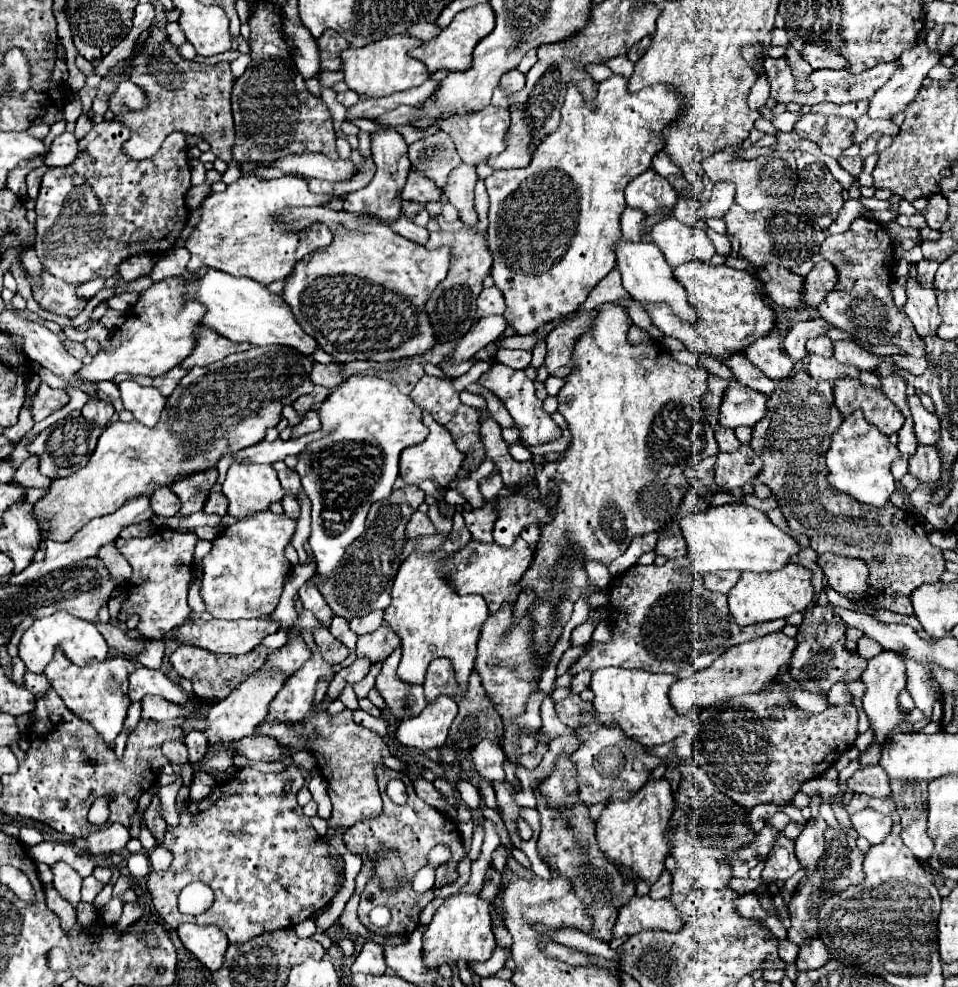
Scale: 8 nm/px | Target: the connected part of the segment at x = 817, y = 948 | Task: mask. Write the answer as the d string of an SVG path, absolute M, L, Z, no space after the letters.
M808 939L798 953L796 959L796 967L798 971L808 971L808 969L820 969L822 965L826 965L832 959L828 947L824 945L822 939Z

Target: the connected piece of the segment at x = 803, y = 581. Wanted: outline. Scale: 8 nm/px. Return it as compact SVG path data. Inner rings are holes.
M788 563L786 567L772 573L742 573L740 581L728 593L730 613L734 615L738 625L752 625L804 611L814 599L814 587L810 579L812 571L794 563Z

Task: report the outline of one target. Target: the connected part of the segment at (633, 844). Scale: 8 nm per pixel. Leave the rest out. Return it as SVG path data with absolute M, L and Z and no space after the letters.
M660 777L648 781L642 789L630 795L630 799L612 799L606 809L600 825L596 825L598 845L608 853L628 877L646 879L650 885L660 877L664 869L664 857L668 855L668 839L664 837L668 827L668 817L672 815L672 787L670 781Z

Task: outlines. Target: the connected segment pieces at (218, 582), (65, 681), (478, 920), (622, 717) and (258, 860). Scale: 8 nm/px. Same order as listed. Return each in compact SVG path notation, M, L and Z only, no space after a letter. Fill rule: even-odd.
M262 511L246 517L212 541L212 551L204 557L200 595L206 611L218 619L248 619L264 613L272 613L282 595L284 581L292 566L284 550L296 533L296 519L286 513Z
M56 649L54 659L44 669L50 685L56 689L56 693L62 697L68 709L72 709L76 715L88 719L94 729L104 737L104 741L114 747L114 739L122 731L126 711L130 707L128 697L128 673L134 669L134 663L128 657L110 657L104 661L92 661L86 667L74 665L60 649Z
M462 891L446 897L424 933L424 953L428 957L428 965L434 969L442 963L458 963L458 959L464 959L466 963L486 961L492 955L494 947L496 939L492 933L490 901L482 899L480 893Z
M602 667L592 673L590 689L594 691L594 709L598 713L598 721L608 725L608 721L616 721L620 729L634 741L654 747L668 743L684 733L688 715L676 713L670 705L668 689L678 681L668 673L648 673L644 669L622 669L622 667Z
M294 765L286 767L282 773L260 773L244 767L232 781L216 783L212 793L202 801L186 801L178 827L164 833L164 839L158 843L174 855L172 865L166 871L152 871L148 875L148 891L154 907L172 929L182 923L214 923L232 943L244 943L264 931L294 927L332 901L332 897L342 889L338 883L342 871L332 863L328 843L314 831L310 817L306 817L302 807L296 803L296 793L302 785L304 775ZM286 779L294 781L290 791L284 791ZM192 881L202 881L214 891L214 903L202 915L182 915L178 911L178 895Z

